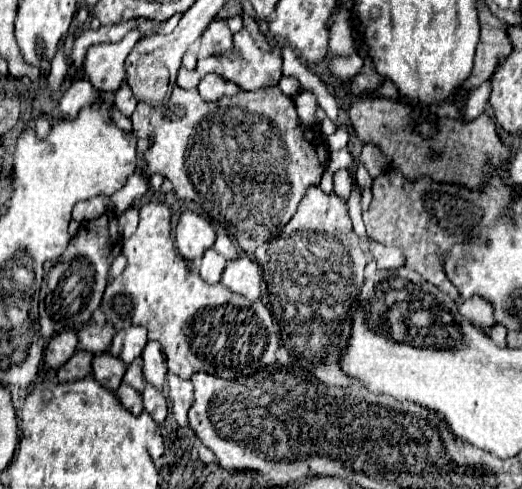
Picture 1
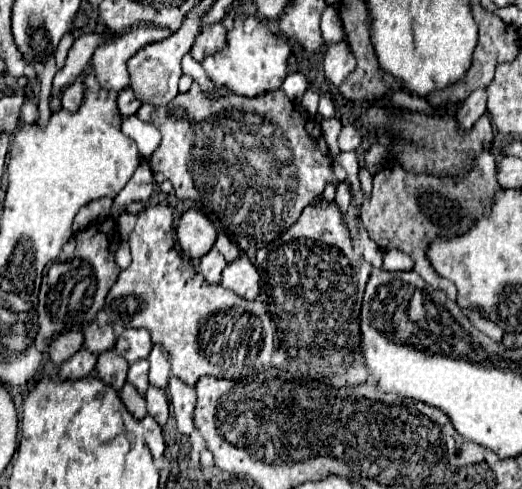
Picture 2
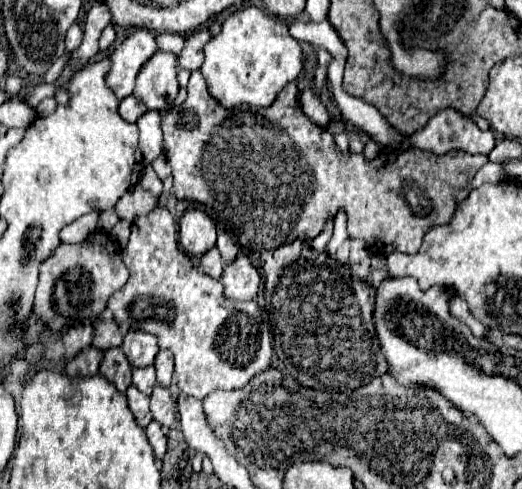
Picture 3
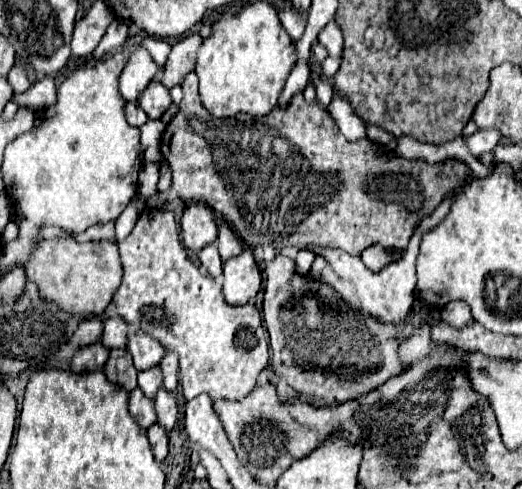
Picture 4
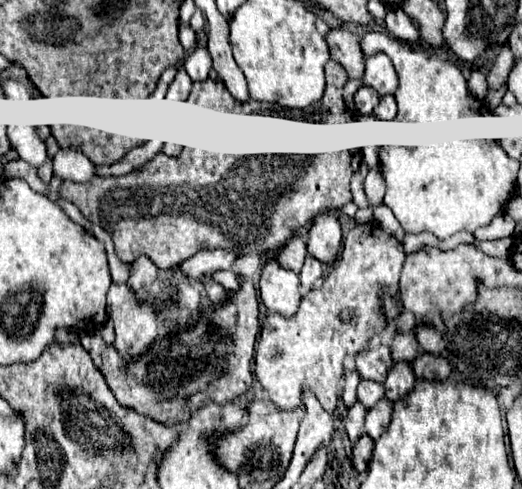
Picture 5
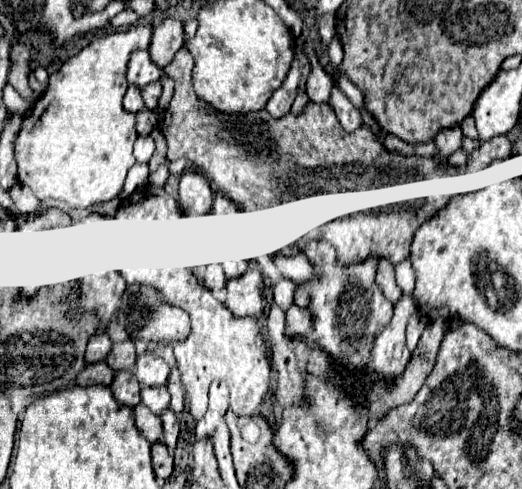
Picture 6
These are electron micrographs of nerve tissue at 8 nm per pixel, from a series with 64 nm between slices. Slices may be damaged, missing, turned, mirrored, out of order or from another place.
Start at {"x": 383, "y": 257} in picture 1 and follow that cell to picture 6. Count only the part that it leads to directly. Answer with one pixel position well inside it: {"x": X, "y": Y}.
{"x": 516, "y": 258}

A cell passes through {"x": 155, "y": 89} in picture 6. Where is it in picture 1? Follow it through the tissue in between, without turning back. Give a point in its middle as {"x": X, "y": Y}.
{"x": 152, "y": 69}

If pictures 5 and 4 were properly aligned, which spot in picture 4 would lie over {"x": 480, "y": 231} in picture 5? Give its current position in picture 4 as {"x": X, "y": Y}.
{"x": 41, "y": 222}

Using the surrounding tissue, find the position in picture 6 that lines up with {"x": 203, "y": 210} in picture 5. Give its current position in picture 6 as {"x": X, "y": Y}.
{"x": 318, "y": 186}

